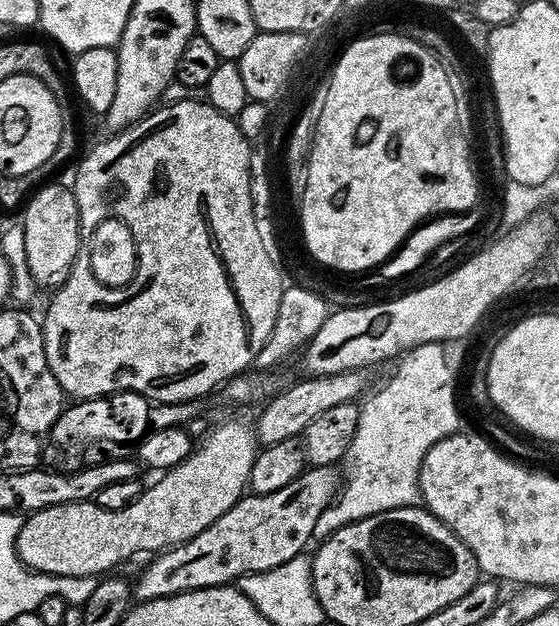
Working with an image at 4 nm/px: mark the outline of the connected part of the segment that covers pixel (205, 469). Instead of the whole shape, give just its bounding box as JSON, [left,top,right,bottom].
[16,420,258,576]

